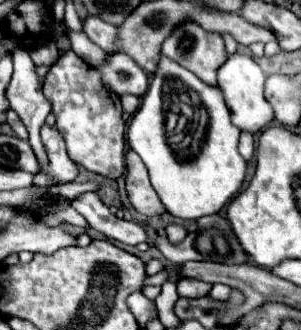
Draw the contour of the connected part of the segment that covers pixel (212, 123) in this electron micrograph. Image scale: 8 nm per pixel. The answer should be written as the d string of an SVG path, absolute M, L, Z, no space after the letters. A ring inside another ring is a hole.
M162 56L150 90L146 92L140 110L130 120L128 146L146 164L150 182L168 214L182 220L198 220L220 212L220 208L238 194L246 174L246 160L238 152L238 138L240 130L230 122L230 110L226 108L222 92ZM164 94L188 94L196 112L196 142L190 142L190 152L186 156L180 154L180 158L168 144Z

